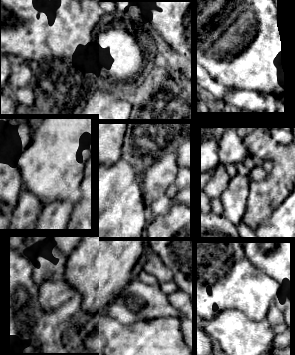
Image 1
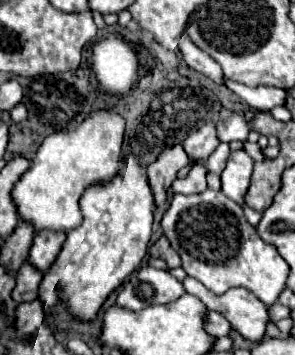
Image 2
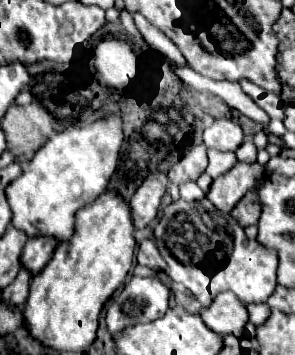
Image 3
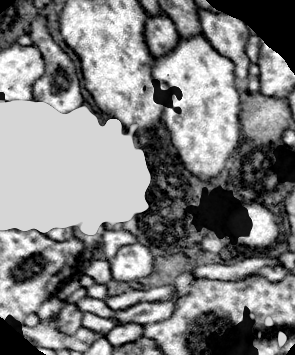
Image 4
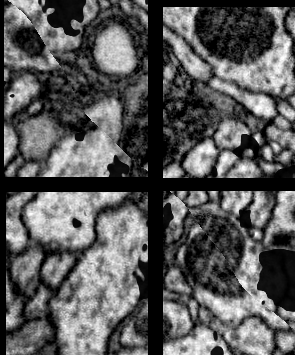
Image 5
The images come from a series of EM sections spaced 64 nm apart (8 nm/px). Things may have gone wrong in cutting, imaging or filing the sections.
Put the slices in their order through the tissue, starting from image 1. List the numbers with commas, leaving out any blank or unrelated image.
1, 2, 5, 3, 4

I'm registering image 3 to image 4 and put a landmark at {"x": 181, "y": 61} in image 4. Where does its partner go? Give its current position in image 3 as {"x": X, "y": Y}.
{"x": 38, "y": 229}

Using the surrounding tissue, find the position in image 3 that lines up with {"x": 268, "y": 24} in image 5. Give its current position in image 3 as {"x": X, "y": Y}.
{"x": 260, "y": 26}

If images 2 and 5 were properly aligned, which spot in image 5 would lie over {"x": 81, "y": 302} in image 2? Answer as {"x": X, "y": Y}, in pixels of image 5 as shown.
{"x": 87, "y": 336}

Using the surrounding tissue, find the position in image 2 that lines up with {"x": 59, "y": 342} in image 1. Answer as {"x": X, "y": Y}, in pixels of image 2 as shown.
{"x": 56, "y": 334}

